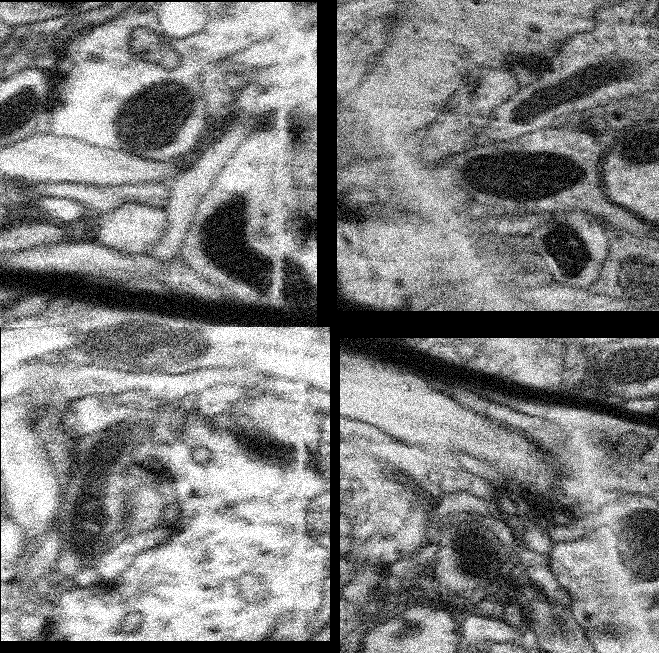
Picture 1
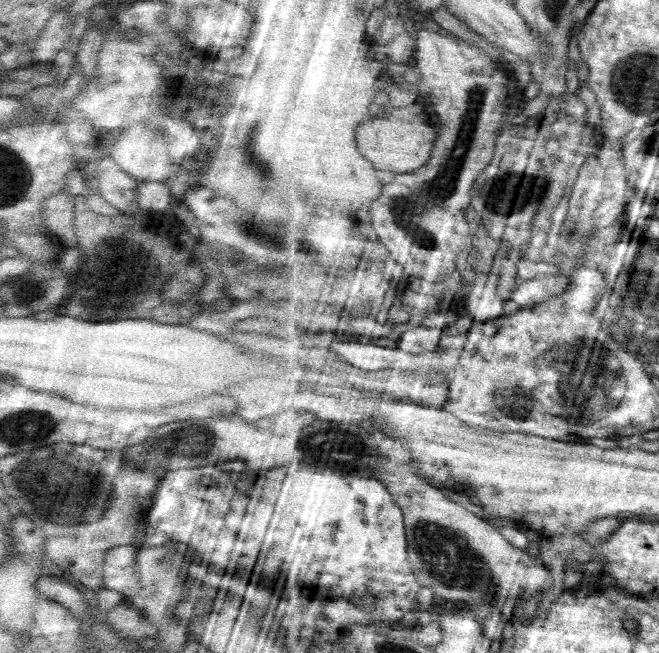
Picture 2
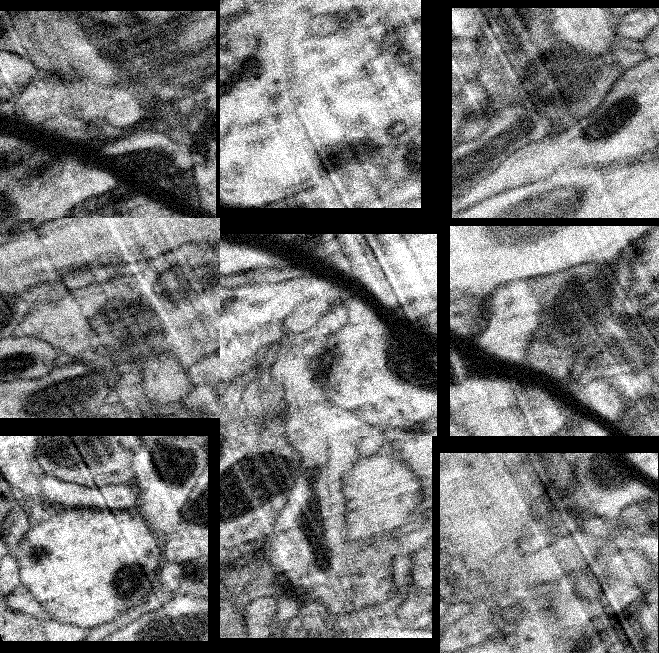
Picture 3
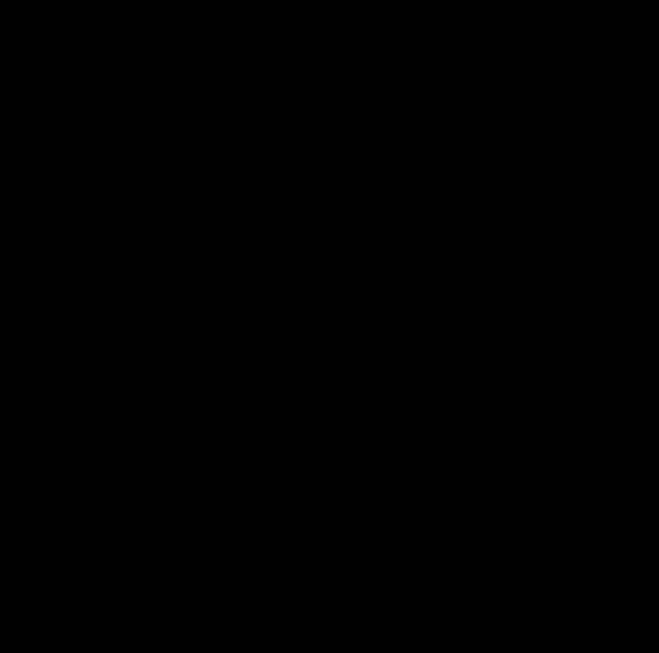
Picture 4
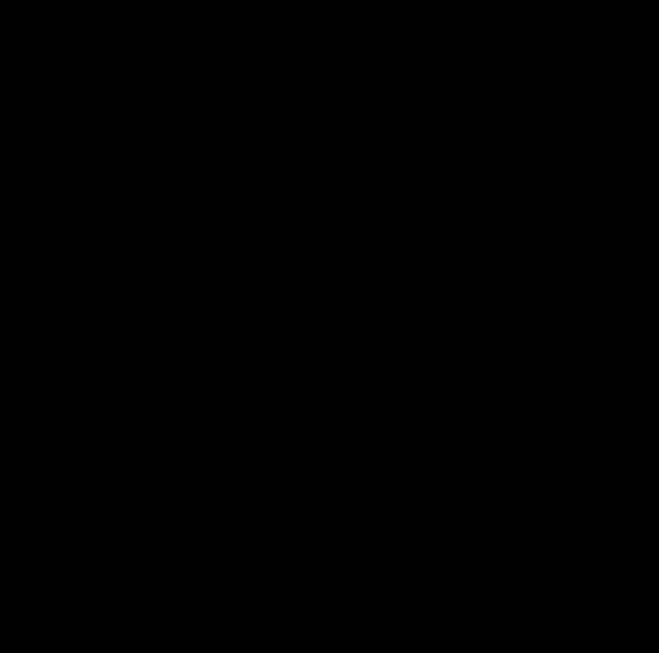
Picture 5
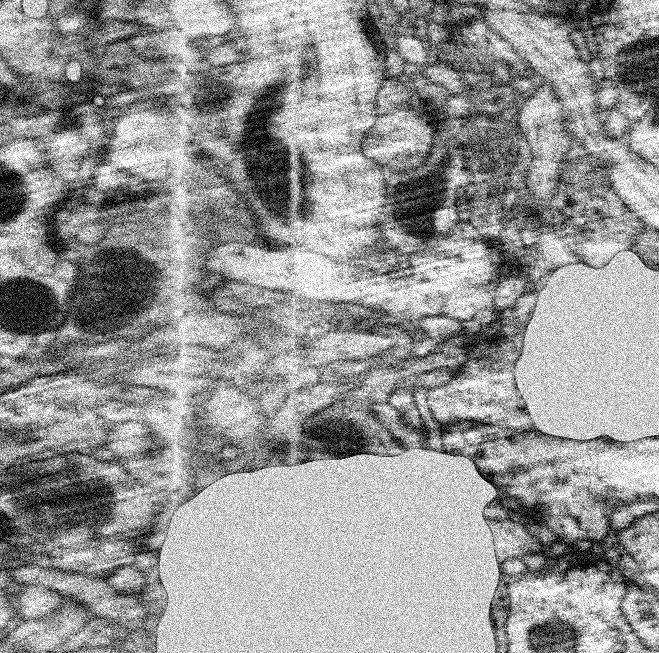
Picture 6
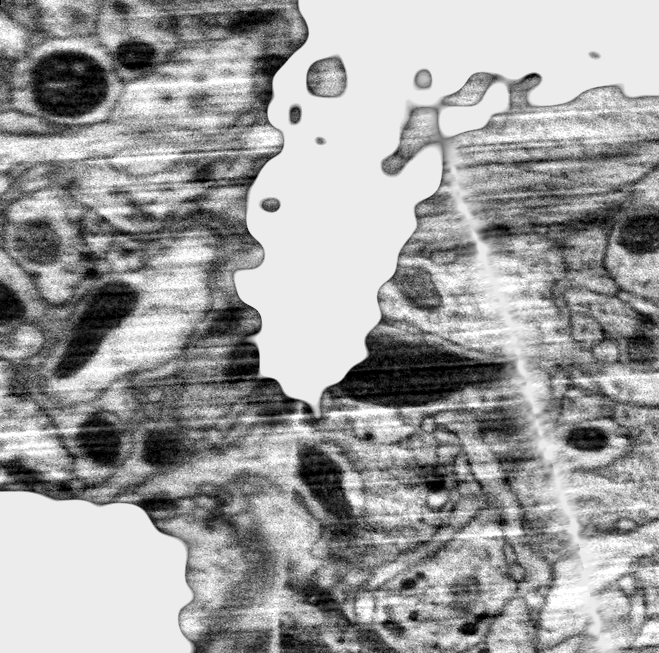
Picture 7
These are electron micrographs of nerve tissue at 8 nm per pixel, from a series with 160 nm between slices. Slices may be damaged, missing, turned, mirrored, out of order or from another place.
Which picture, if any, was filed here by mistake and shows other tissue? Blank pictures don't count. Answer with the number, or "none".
none

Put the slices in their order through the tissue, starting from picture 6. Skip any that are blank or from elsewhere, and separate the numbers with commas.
6, 2, 3, 1, 7

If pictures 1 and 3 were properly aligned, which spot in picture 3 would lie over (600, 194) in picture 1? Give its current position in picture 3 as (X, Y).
(158, 508)

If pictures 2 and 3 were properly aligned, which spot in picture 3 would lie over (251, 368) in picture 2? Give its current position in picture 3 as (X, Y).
(410, 278)

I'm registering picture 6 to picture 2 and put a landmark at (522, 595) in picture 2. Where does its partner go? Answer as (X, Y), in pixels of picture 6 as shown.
(522, 583)

